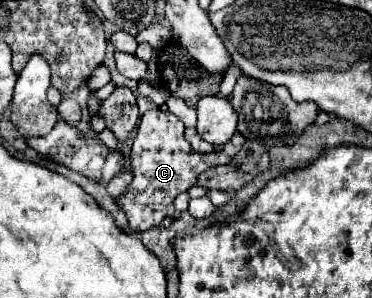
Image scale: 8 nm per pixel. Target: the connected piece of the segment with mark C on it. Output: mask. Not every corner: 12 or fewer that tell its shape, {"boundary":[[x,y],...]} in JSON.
{"boundary":[[146,111],[116,205],[142,233],[206,169],[230,163],[244,137],[196,153],[184,123]]}

